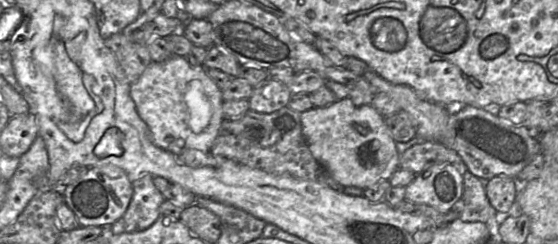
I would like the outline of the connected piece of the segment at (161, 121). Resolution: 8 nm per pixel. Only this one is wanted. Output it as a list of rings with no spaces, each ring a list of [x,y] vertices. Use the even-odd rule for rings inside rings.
[[[172,56],[163,62],[151,62],[140,78],[131,84],[130,97],[136,111],[146,123],[152,142],[159,148],[179,156],[182,150],[196,149],[209,153],[221,127],[223,119],[222,90],[208,76],[203,65],[191,65],[184,56]]]

